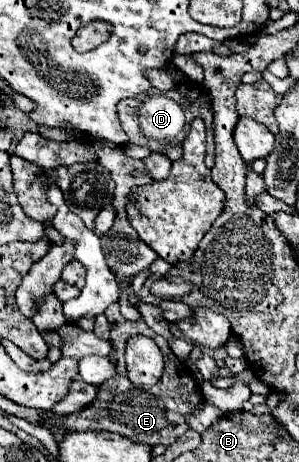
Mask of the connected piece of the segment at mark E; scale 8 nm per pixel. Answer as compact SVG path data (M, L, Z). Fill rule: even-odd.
M114 302L108 310L106 310L106 318L110 322L110 344L114 346L114 350L118 352L118 374L114 378L110 378L104 386L100 386L98 396L94 398L94 402L78 412L66 414L66 416L48 416L46 420L42 420L40 424L48 424L48 426L56 426L62 430L104 430L104 432L116 432L122 434L124 438L130 438L132 442L142 442L142 444L162 444L162 446L172 446L186 430L190 430L188 426L188 416L194 410L202 408L202 392L198 394L198 384L194 374L188 370L188 366L178 360L170 348L168 342L158 336L154 330L148 328L148 324L144 320L138 322L130 322L124 320L118 308L118 302ZM132 334L144 334L152 340L158 342L162 354L164 354L164 374L162 378L154 384L154 386L134 386L128 378L126 378L126 370L124 370L124 346L126 340Z

